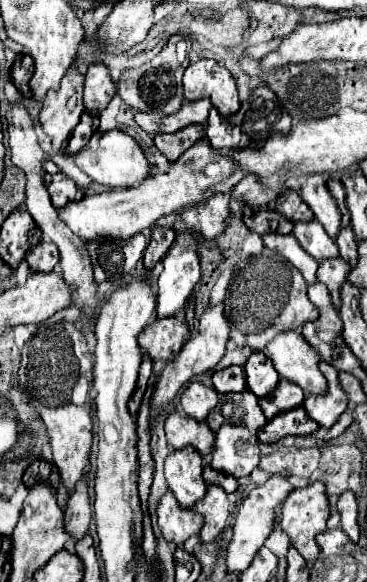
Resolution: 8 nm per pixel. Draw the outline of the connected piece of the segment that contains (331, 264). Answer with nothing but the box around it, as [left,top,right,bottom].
[318,258,350,308]

